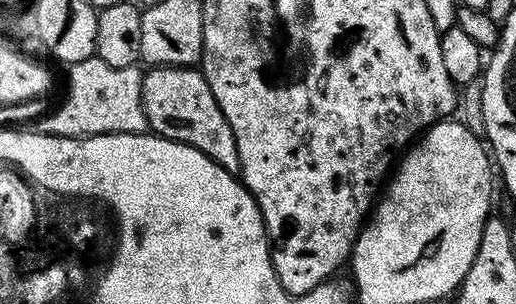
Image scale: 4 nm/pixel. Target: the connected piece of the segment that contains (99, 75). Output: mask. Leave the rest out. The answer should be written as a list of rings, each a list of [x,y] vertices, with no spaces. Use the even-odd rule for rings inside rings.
[[[99,59],[84,60],[72,65],[69,72],[69,93],[65,101],[39,124],[40,131],[50,136],[106,136],[112,132],[144,133],[147,125],[141,97],[142,69],[107,66]]]

